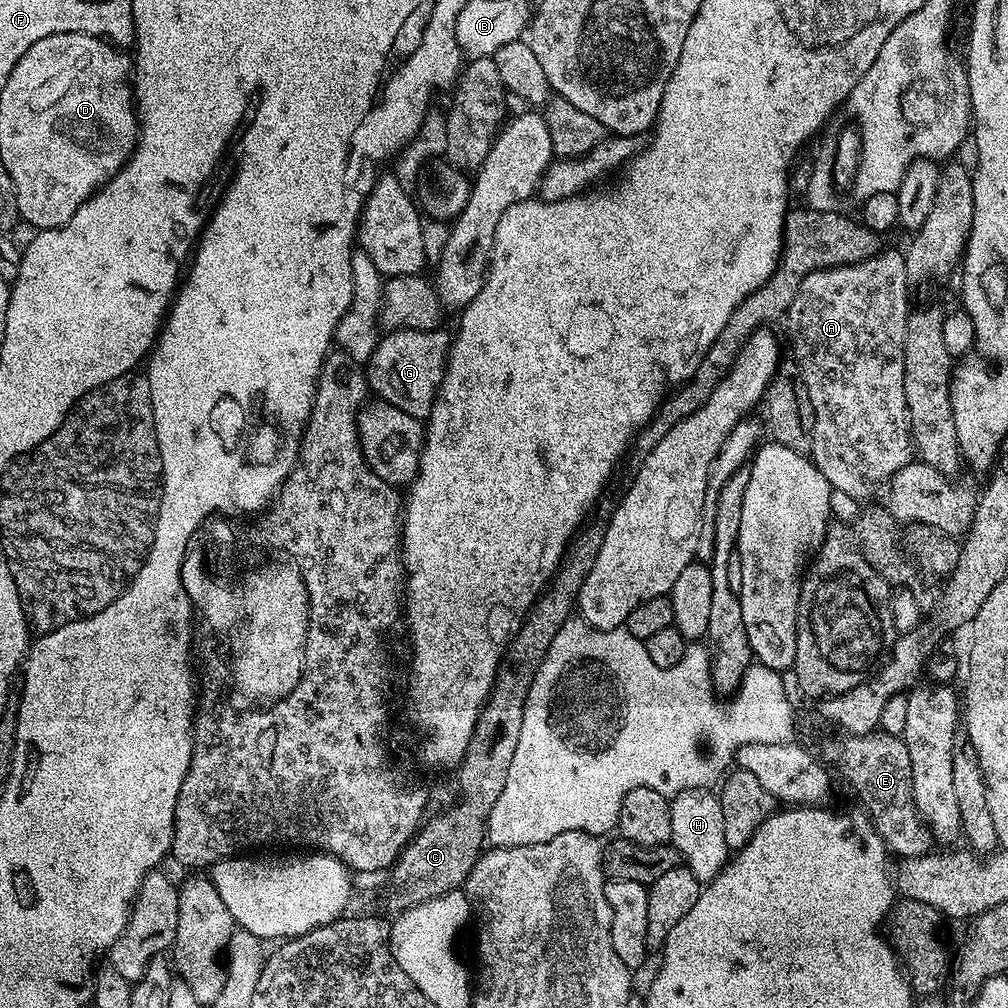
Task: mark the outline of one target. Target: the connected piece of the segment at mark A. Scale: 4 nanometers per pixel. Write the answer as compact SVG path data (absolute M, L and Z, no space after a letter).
M881 250L868 260L857 264L842 264L838 268L820 268L806 278L802 278L798 294L794 294L792 304L788 307L788 336L792 339L792 352L800 368L800 376L804 379L806 390L809 391L810 402L813 404L813 442L810 459L817 470L825 475L833 489L852 500L864 500L879 490L880 484L887 485L892 475L902 466L910 463L914 449L908 431L908 411L906 410L906 390L904 389L904 339L906 338L906 322L910 305L908 305L908 287L910 281L906 274L904 257L898 251Z

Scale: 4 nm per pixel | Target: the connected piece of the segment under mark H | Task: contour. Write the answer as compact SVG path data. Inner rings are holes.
M707 789L682 791L671 799L670 810L670 843L679 852L683 867L688 868L690 874L702 882L713 880L730 859L719 797Z

